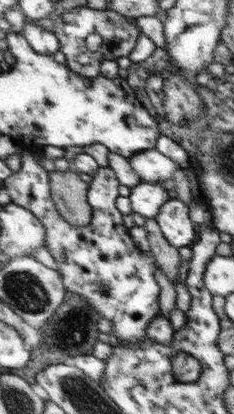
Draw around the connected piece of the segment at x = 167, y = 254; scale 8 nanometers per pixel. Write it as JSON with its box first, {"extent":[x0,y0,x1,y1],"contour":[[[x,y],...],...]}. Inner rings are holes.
{"extent":[143,218,182,283],"contour":[[[148,218],[143,229],[147,232],[149,249],[156,259],[156,265],[175,283],[182,263],[178,247],[174,247],[164,237],[160,224],[154,218]]]}

